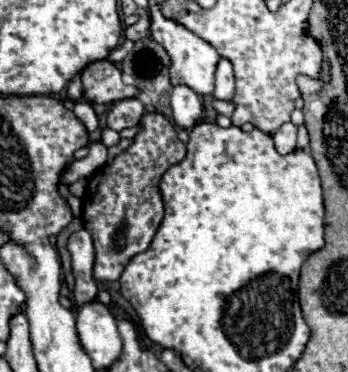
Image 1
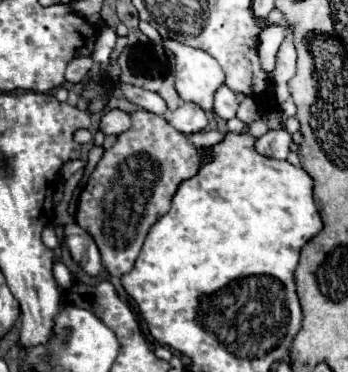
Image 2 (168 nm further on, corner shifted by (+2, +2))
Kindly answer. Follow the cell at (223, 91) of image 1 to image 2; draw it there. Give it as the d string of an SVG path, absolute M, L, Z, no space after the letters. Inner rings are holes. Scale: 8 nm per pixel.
M222 84L214 96L214 112L224 118L224 120L230 120L236 116L236 108L238 108L238 102L236 102L236 94L226 86Z

